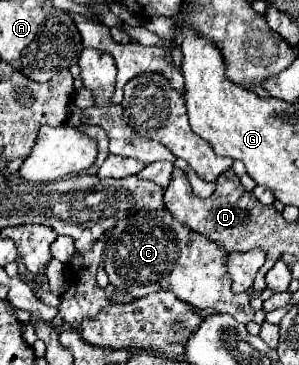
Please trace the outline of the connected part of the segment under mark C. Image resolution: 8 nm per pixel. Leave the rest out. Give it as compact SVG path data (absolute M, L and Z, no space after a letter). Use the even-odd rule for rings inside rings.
M160 209L158 213L138 213L138 217L118 221L108 233L110 241L106 241L104 269L110 283L126 287L132 297L140 299L164 289L172 291L180 301L194 309L216 309L218 313L232 315L244 325L254 319L250 295L232 293L230 289L230 277L224 265L226 251L200 233L186 229L180 221L174 221L166 209Z

